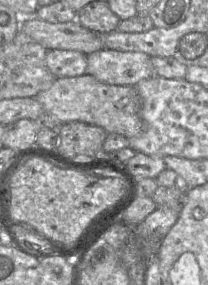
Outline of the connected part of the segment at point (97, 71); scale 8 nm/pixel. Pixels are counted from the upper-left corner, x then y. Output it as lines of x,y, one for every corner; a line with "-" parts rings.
101,49
87,55
87,74
110,85
136,85
155,75
152,57
143,52

